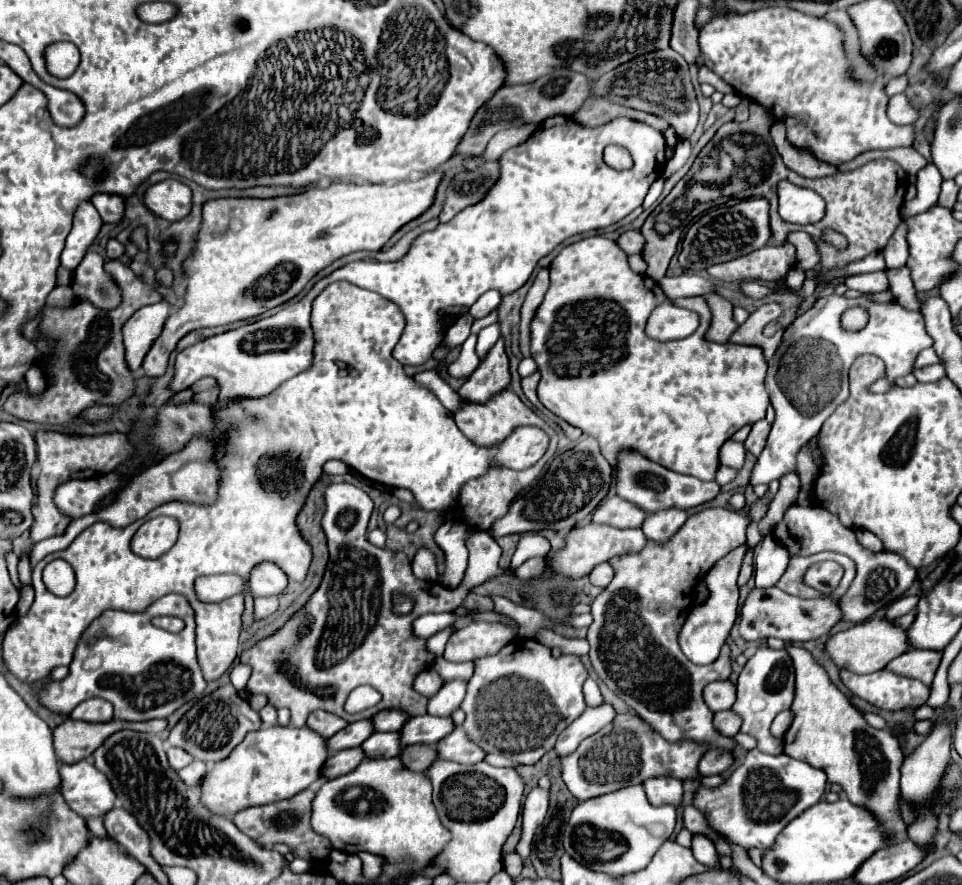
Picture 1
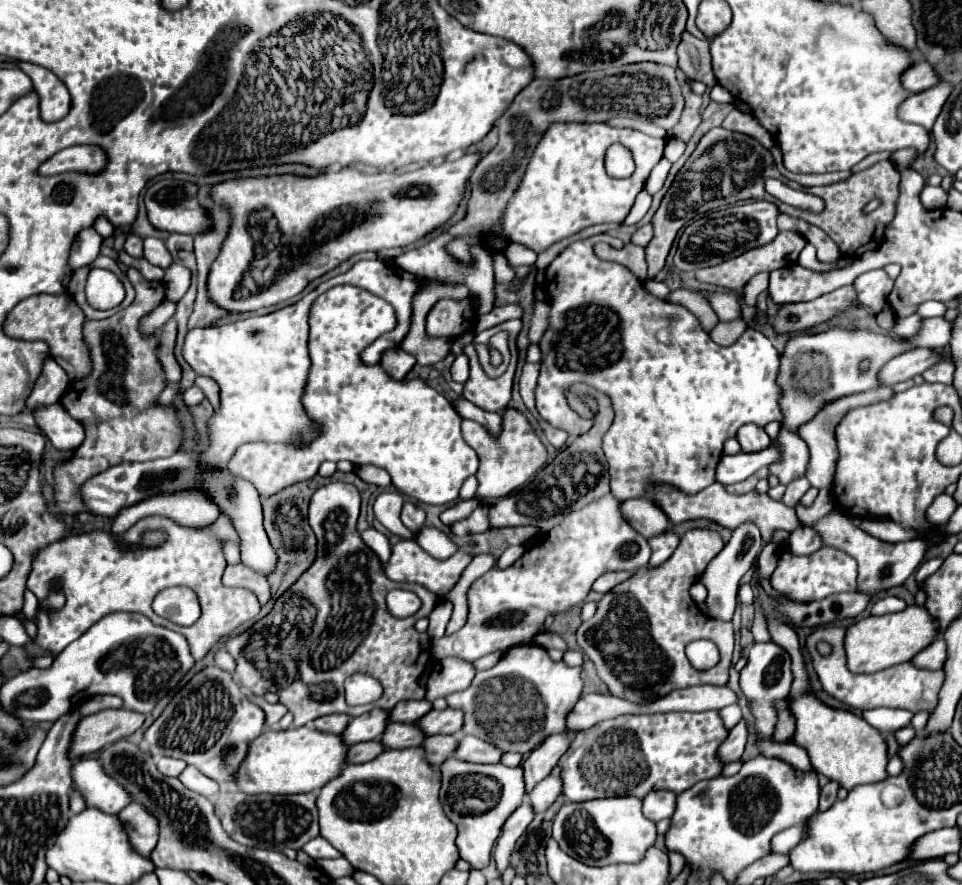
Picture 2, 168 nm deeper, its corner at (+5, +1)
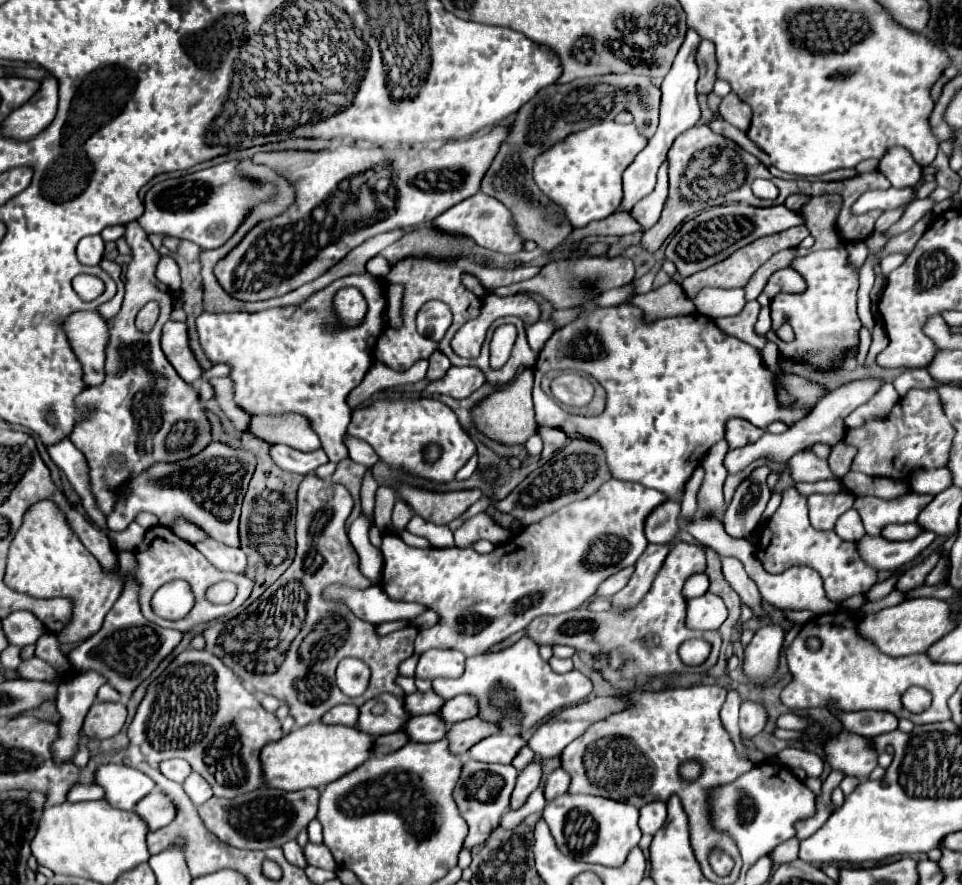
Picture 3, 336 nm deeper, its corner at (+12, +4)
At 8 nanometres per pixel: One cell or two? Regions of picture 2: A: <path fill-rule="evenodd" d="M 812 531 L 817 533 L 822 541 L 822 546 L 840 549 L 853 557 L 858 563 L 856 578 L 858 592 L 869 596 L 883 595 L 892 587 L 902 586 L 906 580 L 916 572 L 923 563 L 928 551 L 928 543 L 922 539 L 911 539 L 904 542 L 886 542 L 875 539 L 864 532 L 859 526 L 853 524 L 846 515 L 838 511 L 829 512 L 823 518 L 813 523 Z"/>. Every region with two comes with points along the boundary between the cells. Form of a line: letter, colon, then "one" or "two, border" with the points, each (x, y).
A: one

